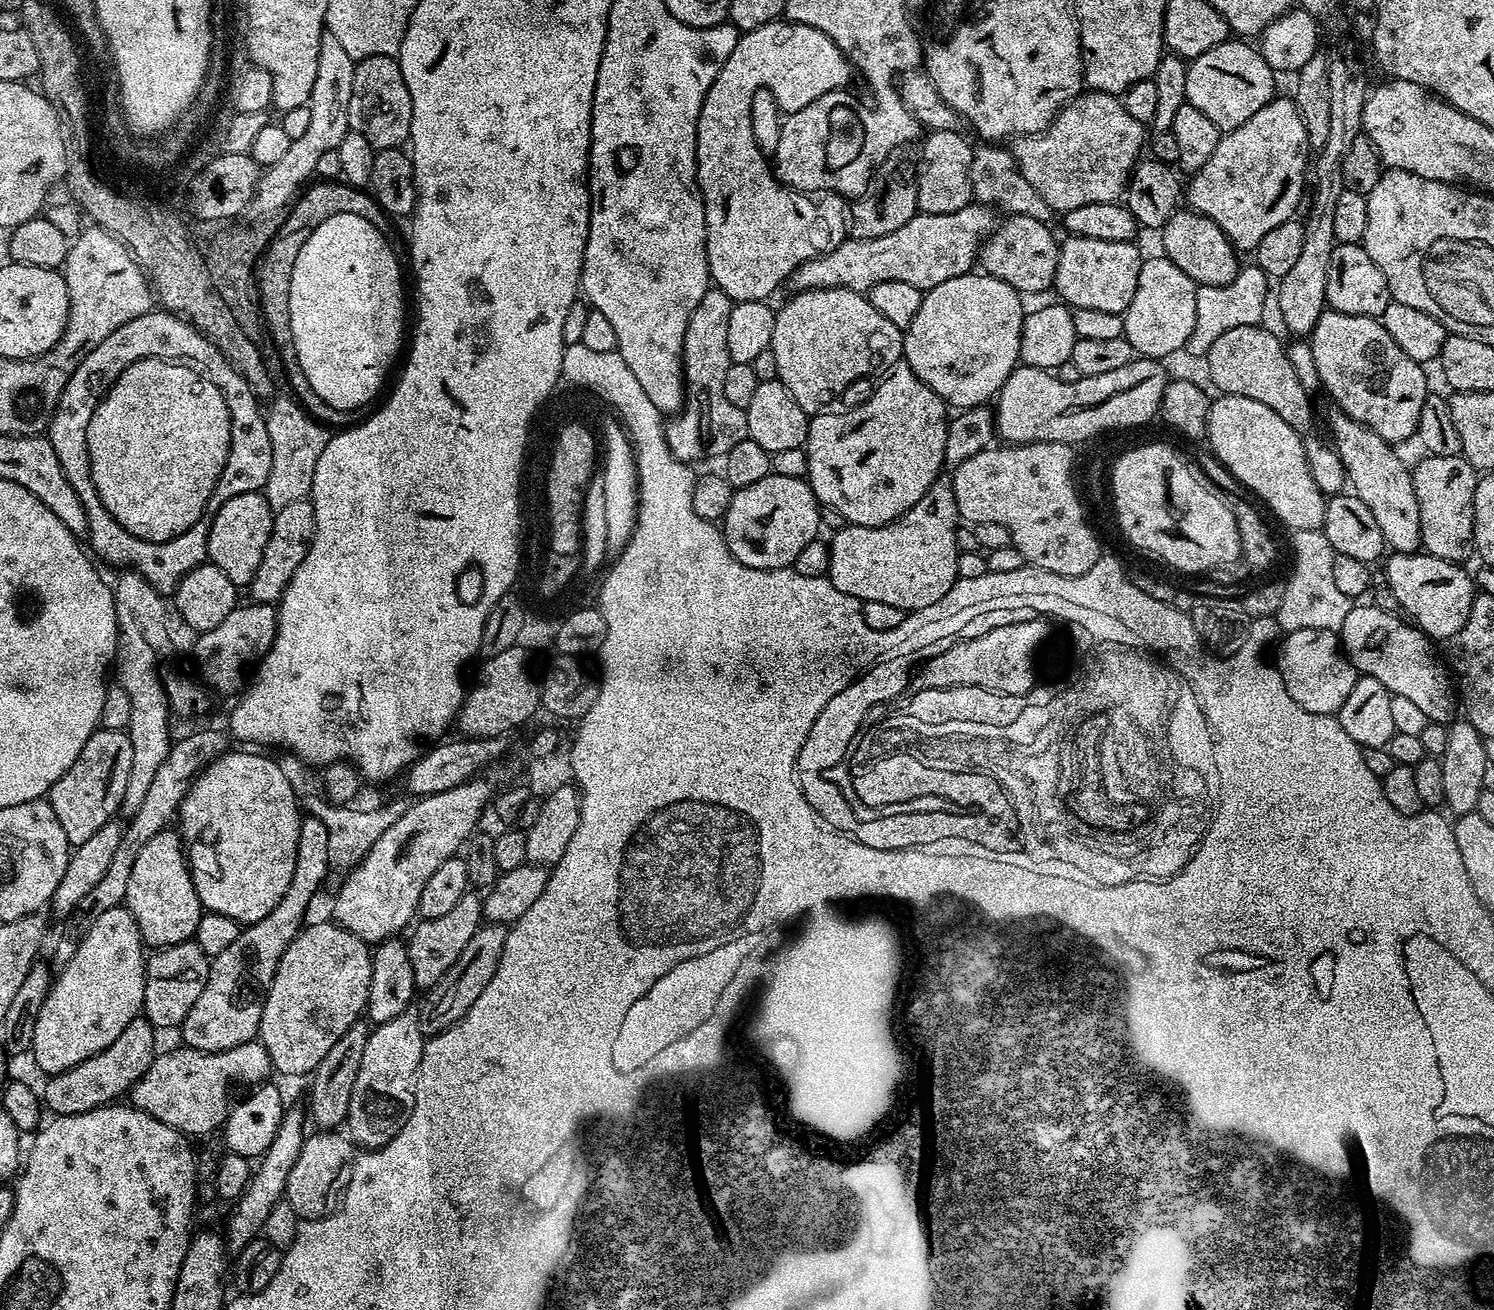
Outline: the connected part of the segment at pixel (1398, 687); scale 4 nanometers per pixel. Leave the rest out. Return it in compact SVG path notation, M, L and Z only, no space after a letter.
M1356 604L1346 614L1346 619L1340 627L1338 635L1345 656L1355 665L1361 675L1378 679L1378 682L1382 682L1393 697L1402 698L1412 704L1422 715L1426 716L1424 718L1429 723L1446 726L1457 717L1458 696L1453 679L1447 667L1440 664L1433 648L1435 647L1433 641L1415 625L1408 623L1393 612L1382 610L1376 605L1360 606L1360 604Z

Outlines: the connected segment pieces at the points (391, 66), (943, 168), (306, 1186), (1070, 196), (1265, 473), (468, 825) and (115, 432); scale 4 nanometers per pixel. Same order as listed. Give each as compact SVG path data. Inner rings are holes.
M371 56L365 60L356 61L356 69L354 70L354 94L350 94L350 122L348 126L351 131L362 134L362 138L366 138L366 142L370 142L373 148L377 150L381 148L399 148L409 143L412 134L412 99L410 98L410 90L406 90L406 78L402 78L400 61L397 57Z
M931 131L927 136L921 143L922 154L918 156L918 210L930 214L948 214L964 209L973 201L970 182L973 145L969 144L961 131Z
M316 1130L305 1139L302 1146L302 1154L298 1154L298 1162L294 1162L294 1170L290 1170L290 1178L284 1187L286 1202L294 1206L294 1214L298 1214L301 1220L317 1220L323 1216L329 1216L340 1207L344 1199L344 1191L352 1177L352 1168L356 1164L358 1155L352 1140L340 1130Z
M1085 90L1055 116L1045 132L1019 137L1011 145L1010 151L1022 177L1030 182L1053 213L1063 214L1078 206L1090 206L1090 202L1116 202L1125 195L1128 180L1141 159L1140 151L1146 148L1144 132L1145 125L1126 112L1124 101L1119 95Z
M1221 394L1215 397L1208 406L1206 444L1212 447L1209 448L1211 455L1227 468L1228 473L1236 479L1237 485L1245 484L1257 496L1255 499L1265 509L1268 507L1282 523L1289 524L1296 532L1323 529L1326 496L1320 492L1314 478L1311 477L1304 448L1305 441L1274 410L1270 410L1270 407L1242 396Z
M480 779L467 780L454 786L454 790L421 796L413 802L410 810L406 810L406 814L402 814L402 818L390 826L382 838L370 846L359 864L345 875L348 877L337 890L336 901L332 904L331 919L350 929L369 946L393 939L404 927L407 929L417 915L418 897L427 880L442 862L463 849L468 837L477 831L476 823L484 807L493 803L491 782Z
M151 356L126 366L126 370L122 370L122 374L118 374L116 381L108 387L90 418L90 426L86 430L86 442L90 454L90 474L98 490L98 498L102 498L102 506L106 506L106 510L110 510L110 514L114 514L117 522L126 530L130 530L130 534L146 542L166 542L190 530L190 526L194 526L194 522L202 518L206 502L210 502L210 494L214 494L214 486L218 486L218 478L230 454L230 410L226 406L226 398L222 398L222 390L218 390L218 386L214 386L214 382L210 382L210 378L205 376L203 371L197 370L187 362Z

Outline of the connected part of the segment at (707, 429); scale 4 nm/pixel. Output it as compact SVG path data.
M709 286L706 294L702 294L702 302L694 306L694 314L690 314L690 322L686 326L684 339L684 406L679 413L671 417L672 421L664 424L664 437L674 454L674 458L685 462L704 460L707 456L722 458L738 442L748 439L746 414L744 409L734 406L726 398L726 370L733 364L730 350L726 350L726 329L730 323L730 310L733 300L720 288Z

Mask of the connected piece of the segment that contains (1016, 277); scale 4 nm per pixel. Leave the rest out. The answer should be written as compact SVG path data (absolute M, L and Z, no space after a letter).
M1009 215L1001 219L980 248L978 264L987 275L1006 282L1015 292L1044 292L1056 283L1060 244L1049 225L1038 218Z

